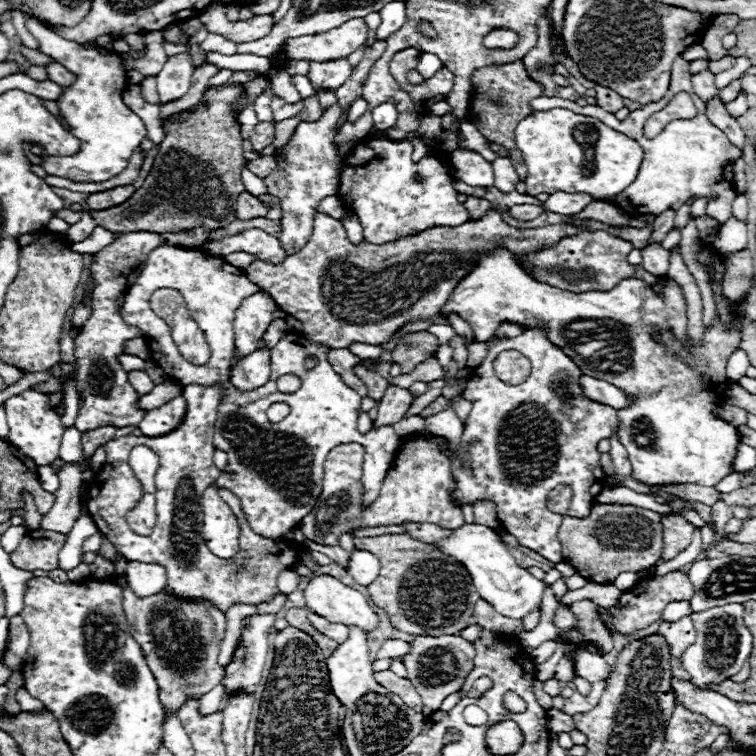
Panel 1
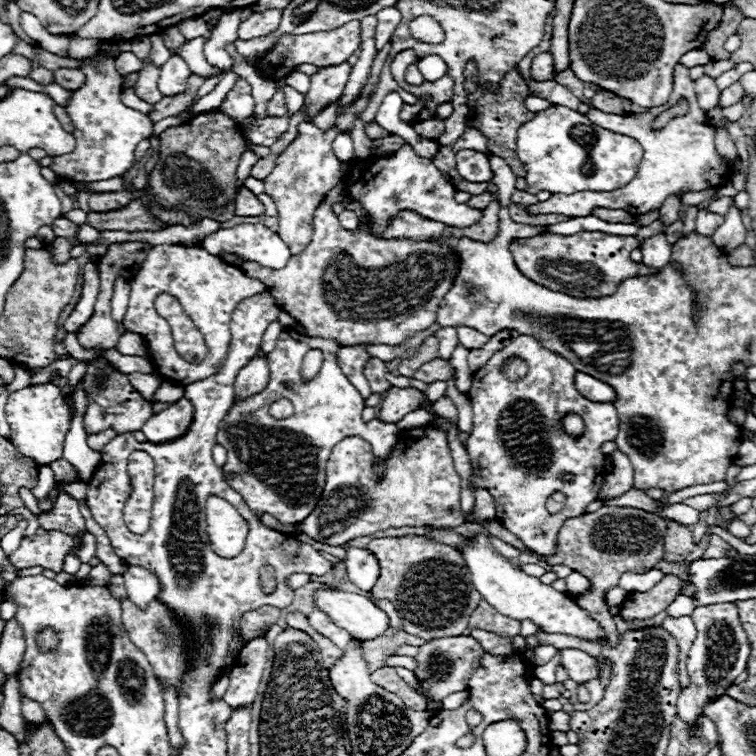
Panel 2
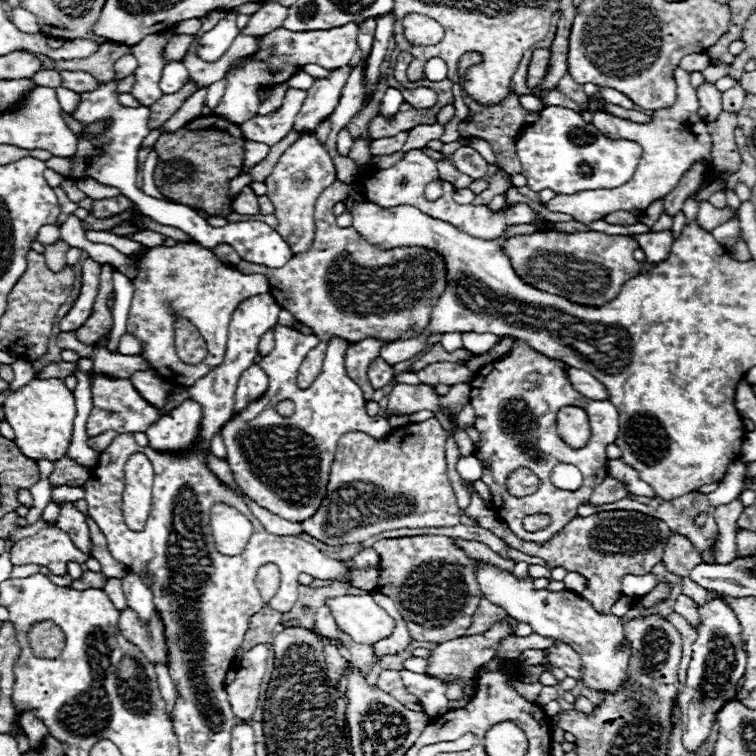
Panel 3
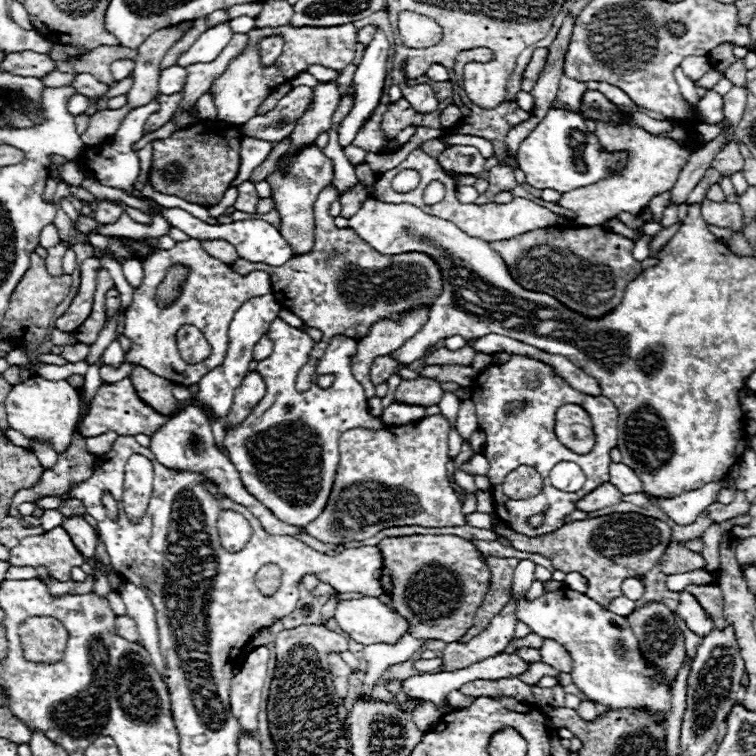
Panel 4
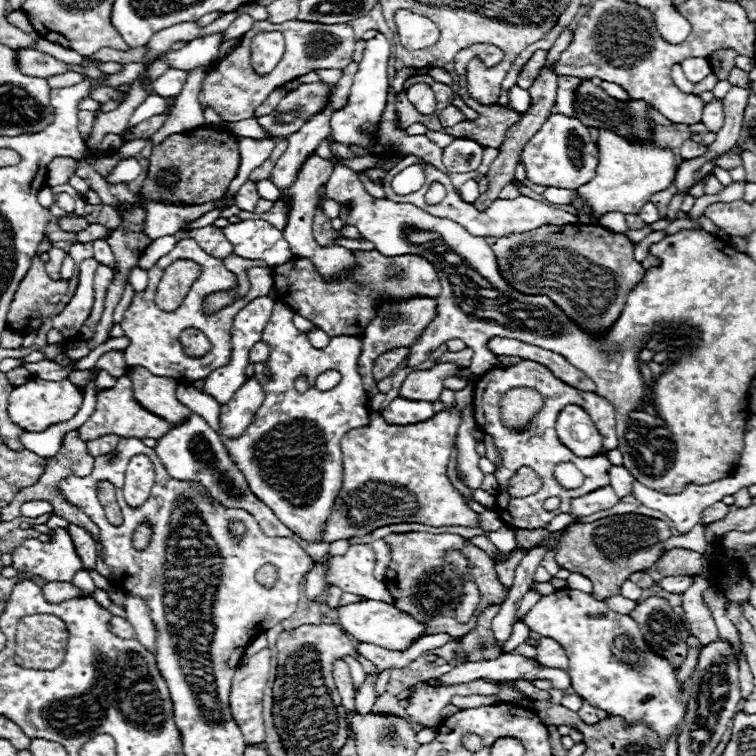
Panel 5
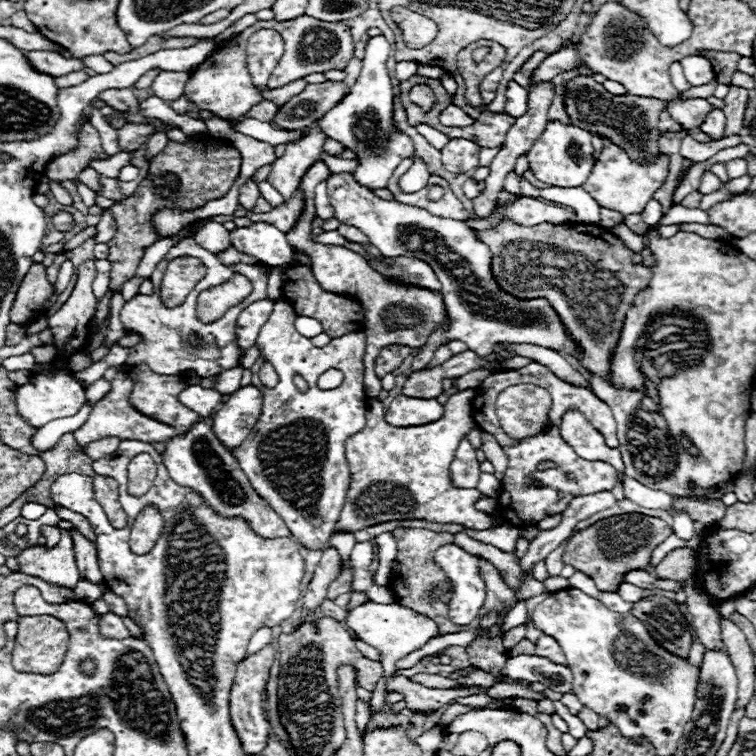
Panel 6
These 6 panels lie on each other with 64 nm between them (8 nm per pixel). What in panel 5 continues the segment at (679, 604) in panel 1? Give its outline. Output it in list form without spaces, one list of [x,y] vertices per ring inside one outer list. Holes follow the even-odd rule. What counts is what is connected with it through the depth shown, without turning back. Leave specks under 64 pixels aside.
[[[696,576],[692,586],[682,592],[682,610],[686,616],[688,630],[696,636],[704,646],[718,638],[716,622],[712,618],[710,608],[704,602],[704,590],[710,586],[710,580],[704,576]]]

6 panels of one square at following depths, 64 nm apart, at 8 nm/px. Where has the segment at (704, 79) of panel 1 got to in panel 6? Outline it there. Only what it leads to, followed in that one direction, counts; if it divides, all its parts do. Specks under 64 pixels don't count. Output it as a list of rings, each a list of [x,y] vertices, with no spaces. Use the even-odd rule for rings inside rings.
[[[714,108],[710,112],[710,116],[704,120],[702,124],[702,132],[708,134],[712,140],[722,140],[724,138],[724,128],[726,128],[726,118],[724,118],[724,112]]]

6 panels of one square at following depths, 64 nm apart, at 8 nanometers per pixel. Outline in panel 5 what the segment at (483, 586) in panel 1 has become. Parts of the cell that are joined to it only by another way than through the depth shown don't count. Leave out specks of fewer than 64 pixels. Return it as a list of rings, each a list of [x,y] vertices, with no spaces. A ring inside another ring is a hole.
[[[560,588],[554,594],[542,596],[530,608],[530,612],[524,616],[522,622],[534,632],[554,638],[564,648],[564,652],[570,660],[568,674],[572,676],[572,688],[590,706],[600,708],[600,710],[608,712],[610,716],[620,716],[628,724],[636,724],[636,722],[646,724],[650,730],[654,730],[658,734],[658,742],[662,748],[666,746],[668,738],[674,732],[680,732],[680,724],[684,722],[684,714],[688,710],[688,700],[676,680],[678,668],[674,668],[666,658],[662,658],[648,646],[648,642],[644,640],[644,634],[634,618],[630,618],[628,614],[612,612],[604,602],[592,598],[590,594],[572,590],[572,588]]]

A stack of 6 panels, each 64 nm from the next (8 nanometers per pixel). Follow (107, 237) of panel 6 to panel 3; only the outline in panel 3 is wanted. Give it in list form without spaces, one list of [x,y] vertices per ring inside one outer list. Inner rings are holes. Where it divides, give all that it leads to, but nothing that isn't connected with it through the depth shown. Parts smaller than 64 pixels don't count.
[[[126,196],[118,198],[106,198],[106,200],[94,200],[92,204],[92,214],[96,218],[110,218],[116,214],[122,214],[124,210],[130,208],[130,200]]]

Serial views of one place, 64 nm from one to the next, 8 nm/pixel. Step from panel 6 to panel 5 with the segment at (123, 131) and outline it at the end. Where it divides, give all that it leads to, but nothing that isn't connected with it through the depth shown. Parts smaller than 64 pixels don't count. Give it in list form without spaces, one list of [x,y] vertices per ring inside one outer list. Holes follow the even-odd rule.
[[[164,114],[164,116],[152,116],[152,118],[140,122],[138,126],[134,126],[130,130],[130,134],[124,136],[124,140],[130,142],[130,140],[138,140],[138,138],[150,138],[160,128],[160,124],[164,124],[166,118],[168,118],[168,114]]]

